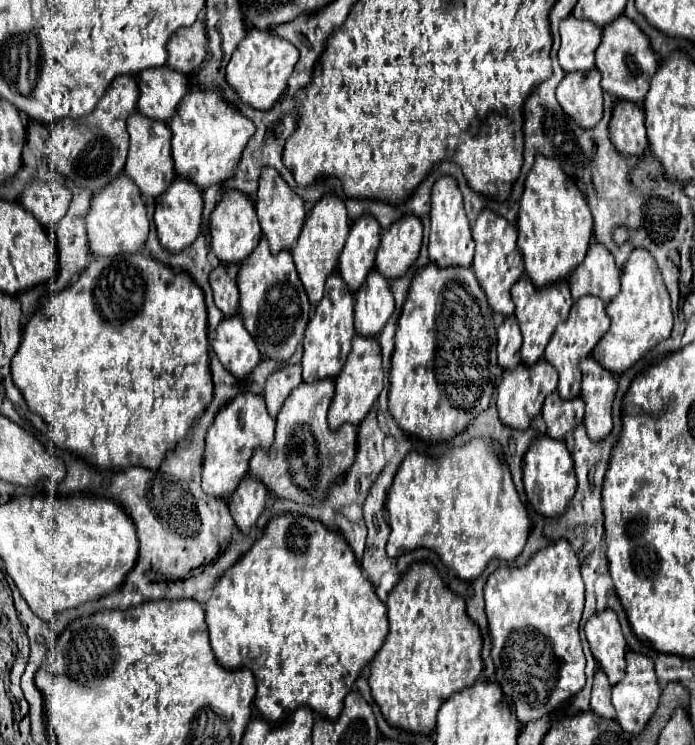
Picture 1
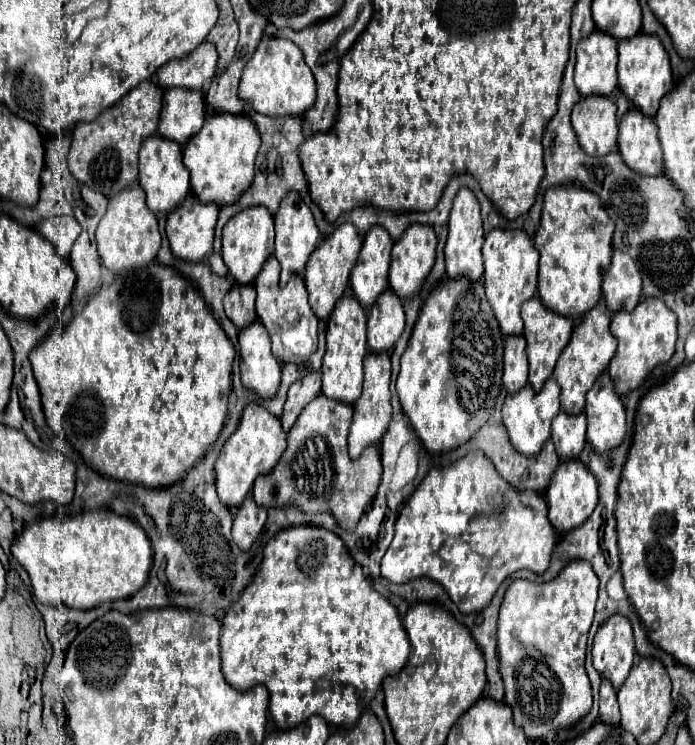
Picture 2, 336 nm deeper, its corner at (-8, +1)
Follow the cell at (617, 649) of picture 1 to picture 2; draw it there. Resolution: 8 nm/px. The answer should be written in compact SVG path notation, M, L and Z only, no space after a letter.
M612 615L596 633L592 645L594 669L602 673L614 689L620 689L634 663L632 625L624 615Z

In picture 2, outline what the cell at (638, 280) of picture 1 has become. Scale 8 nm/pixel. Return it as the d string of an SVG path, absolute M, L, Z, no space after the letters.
M644 297L640 299L640 303L636 305L636 309L628 311L616 311L612 317L612 335L618 339L618 349L616 355L610 361L608 373L612 377L614 389L616 393L624 395L636 387L640 387L646 379L646 375L656 367L662 365L666 361L670 361L670 357L674 355L676 349L676 315L656 297Z

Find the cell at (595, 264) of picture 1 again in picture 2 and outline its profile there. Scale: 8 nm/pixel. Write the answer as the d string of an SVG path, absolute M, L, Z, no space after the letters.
M614 251L612 263L604 269L602 295L612 311L630 311L636 307L642 291L642 279L638 265L624 251Z

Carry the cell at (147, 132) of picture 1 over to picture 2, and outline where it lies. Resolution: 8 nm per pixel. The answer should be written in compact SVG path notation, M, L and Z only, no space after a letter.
M150 135L140 145L140 187L146 193L146 203L152 209L152 213L170 213L190 193L190 177L188 177L188 171L184 169L182 161L180 161L180 149L182 147L178 143L168 141L168 139L160 137L160 135Z

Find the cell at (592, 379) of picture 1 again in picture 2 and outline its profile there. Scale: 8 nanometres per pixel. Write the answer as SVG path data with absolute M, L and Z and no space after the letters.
M604 371L594 387L586 395L586 417L588 417L588 441L596 453L604 453L620 445L626 433L624 405L614 391L612 379Z

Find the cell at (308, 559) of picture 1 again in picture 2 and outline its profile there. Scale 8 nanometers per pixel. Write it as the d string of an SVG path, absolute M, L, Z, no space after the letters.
M294 525L294 527L288 527L288 529L282 529L278 531L264 547L264 557L262 557L262 563L254 575L254 581L242 591L238 603L234 603L224 619L222 619L222 637L220 637L220 645L222 645L222 673L226 677L226 681L238 689L238 691L246 691L258 683L266 685L268 693L270 693L270 713L276 721L276 725L280 729L292 729L296 727L300 721L304 721L308 717L306 709L308 709L308 703L312 703L314 697L318 697L320 693L330 699L332 695L326 691L326 685L328 683L338 683L340 685L340 693L342 695L336 695L336 697L342 697L344 701L348 701L350 705L350 715L352 715L352 721L354 721L354 709L356 709L356 715L362 713L368 703L372 701L372 697L376 695L378 687L382 685L384 677L388 675L394 675L402 669L402 665L406 665L408 661L408 653L410 653L410 643L408 643L408 637L406 637L406 629L402 625L402 619L396 611L396 607L386 599L382 597L376 589L372 589L368 577L364 575L362 567L352 559L352 555L348 553L348 549L344 547L342 539L332 533L332 531L326 531L324 527L318 527L318 525Z

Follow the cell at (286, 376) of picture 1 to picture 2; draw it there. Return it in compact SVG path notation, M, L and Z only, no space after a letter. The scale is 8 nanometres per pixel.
M312 371L312 373L304 375L302 379L298 379L296 383L290 385L288 399L286 399L286 405L284 405L284 413L280 417L284 431L292 429L300 411L320 393L320 385L322 385L322 381L320 381L318 371Z

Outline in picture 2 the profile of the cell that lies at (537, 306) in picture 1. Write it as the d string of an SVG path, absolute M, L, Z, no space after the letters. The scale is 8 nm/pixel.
M534 295L532 299L528 299L522 305L522 319L524 319L524 339L528 343L528 363L530 363L530 377L528 383L540 391L544 381L552 375L554 365L562 353L562 349L568 345L572 329L574 329L574 321L566 315L554 313L552 309L548 309L538 295Z

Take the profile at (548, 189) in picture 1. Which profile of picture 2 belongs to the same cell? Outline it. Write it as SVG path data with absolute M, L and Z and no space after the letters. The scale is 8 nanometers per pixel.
M576 183L556 185L546 191L534 245L540 253L538 295L548 309L578 319L586 309L600 301L600 277L602 269L610 265L612 233L612 219L604 213L600 199L592 191L586 191Z

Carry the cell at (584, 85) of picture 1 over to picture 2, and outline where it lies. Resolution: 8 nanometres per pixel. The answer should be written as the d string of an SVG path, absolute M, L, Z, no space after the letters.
M604 95L580 97L572 109L572 127L588 155L608 155L614 151L618 135L616 103Z

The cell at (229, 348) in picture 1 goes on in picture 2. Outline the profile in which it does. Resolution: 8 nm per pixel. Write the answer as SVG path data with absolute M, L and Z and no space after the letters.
M256 319L238 331L242 383L262 397L274 397L280 385L280 363L270 351L270 337Z

